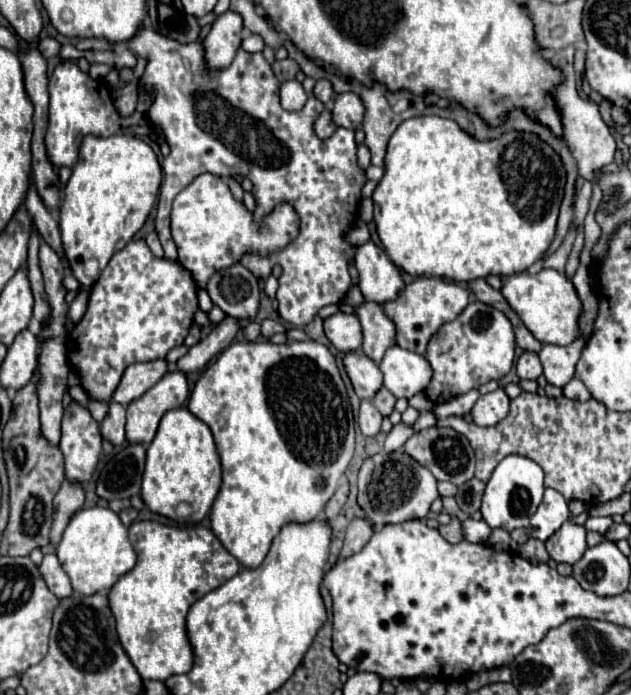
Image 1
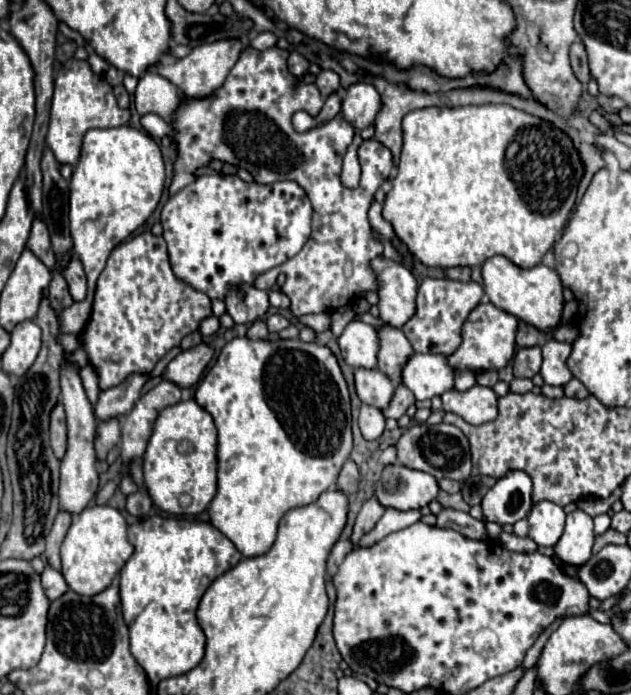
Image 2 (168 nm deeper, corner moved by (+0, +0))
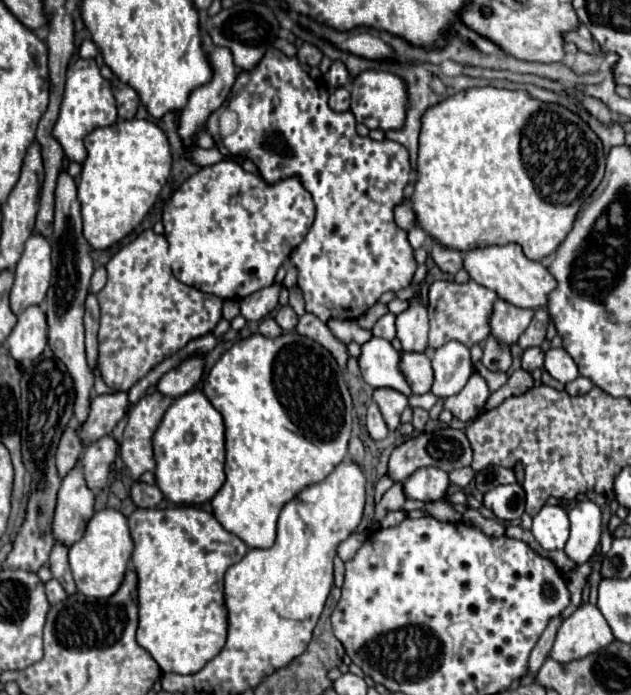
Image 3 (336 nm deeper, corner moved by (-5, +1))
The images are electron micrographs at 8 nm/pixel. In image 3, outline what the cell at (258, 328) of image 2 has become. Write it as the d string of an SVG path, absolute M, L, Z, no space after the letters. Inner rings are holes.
M266 317L258 325L258 333L264 335L264 337L278 337L282 333L282 329L278 327L278 323L272 317Z

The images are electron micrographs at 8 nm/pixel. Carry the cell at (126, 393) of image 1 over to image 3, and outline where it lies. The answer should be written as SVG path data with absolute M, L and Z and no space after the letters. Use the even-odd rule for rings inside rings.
M114 391L96 395L90 403L90 415L86 425L78 431L84 443L92 443L104 435L110 435L128 409L128 391Z

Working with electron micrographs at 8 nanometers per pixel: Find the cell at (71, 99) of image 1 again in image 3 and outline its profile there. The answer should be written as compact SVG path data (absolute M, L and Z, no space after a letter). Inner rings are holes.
M78 59L74 65L68 67L66 73L66 89L64 89L64 99L60 105L60 115L54 125L52 137L62 145L64 155L70 161L82 163L86 159L86 147L84 147L84 137L94 131L96 127L106 127L114 125L118 121L116 113L116 99L112 95L110 81L100 75L100 69L96 61L92 59L92 65L88 61Z

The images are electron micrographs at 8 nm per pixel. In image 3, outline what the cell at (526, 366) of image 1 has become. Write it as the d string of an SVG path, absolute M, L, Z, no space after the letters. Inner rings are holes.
M530 347L524 351L522 355L522 369L526 371L534 371L538 367L544 365L544 351L540 347Z

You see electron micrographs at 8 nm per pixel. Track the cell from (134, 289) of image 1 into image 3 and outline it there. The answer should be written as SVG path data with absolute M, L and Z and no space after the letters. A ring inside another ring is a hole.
M152 229L148 231L142 231L134 241L130 241L128 245L124 245L108 263L106 263L106 271L108 271L108 283L104 285L104 289L98 293L98 303L100 303L100 329L98 329L98 369L102 373L102 379L106 381L106 385L110 389L116 389L116 391L126 391L130 389L134 383L138 383L142 377L146 377L146 373L150 369L154 369L158 363L162 363L166 357L174 355L176 351L180 351L188 341L196 339L196 337L202 337L206 333L212 333L212 329L216 327L216 323L222 319L222 299L216 297L216 295L208 295L208 293L202 293L194 287L188 287L184 283L180 283L172 269L170 269L170 257L168 257L168 241L164 235L156 235Z

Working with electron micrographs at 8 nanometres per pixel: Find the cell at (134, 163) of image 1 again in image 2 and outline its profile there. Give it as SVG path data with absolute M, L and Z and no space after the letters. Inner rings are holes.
M133 126L89 130L83 138L81 158L71 178L71 236L75 254L85 266L89 292L105 268L111 250L135 232L157 208L165 188L165 166L159 144Z

